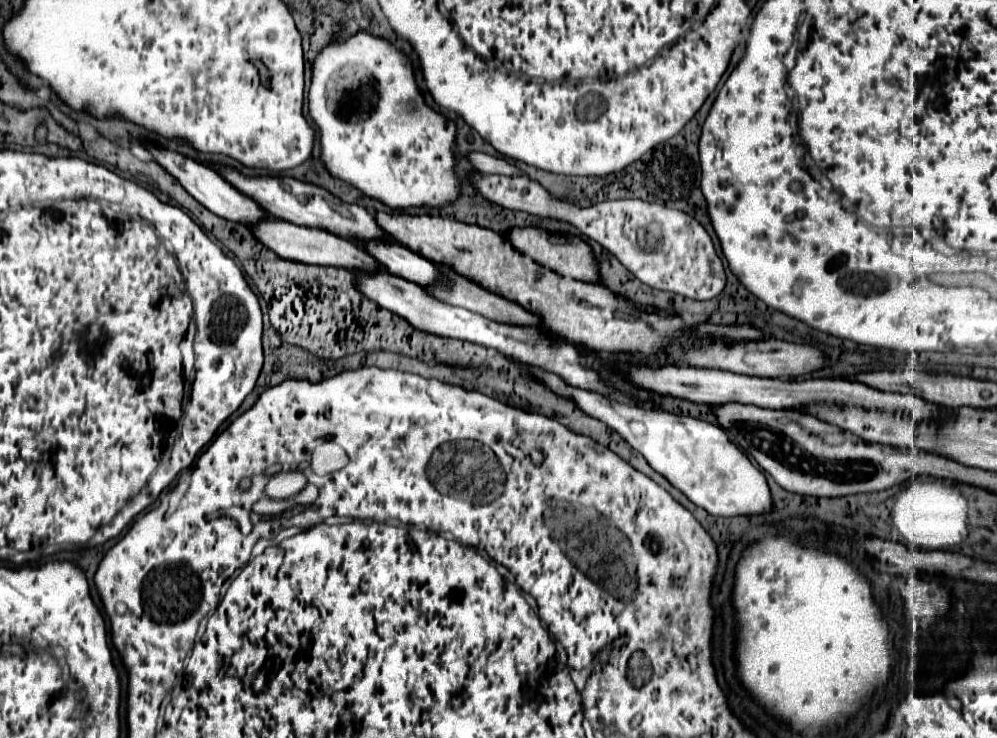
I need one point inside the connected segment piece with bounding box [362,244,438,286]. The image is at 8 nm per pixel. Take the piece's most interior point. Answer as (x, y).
(397, 259)

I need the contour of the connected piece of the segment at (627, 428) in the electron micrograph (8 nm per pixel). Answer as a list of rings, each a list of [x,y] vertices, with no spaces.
[[[518,364],[524,372],[534,372],[538,380],[546,380],[558,396],[570,396],[582,412],[602,420],[608,428],[616,430],[636,452],[640,452],[646,462],[660,472],[674,488],[678,488],[690,502],[708,510],[714,516],[738,516],[738,514],[762,514],[770,510],[770,490],[764,474],[748,460],[748,456],[728,440],[718,424],[704,420],[670,414],[664,410],[640,408],[620,404],[604,394],[574,388],[566,384],[560,376],[552,372],[542,372],[542,368],[530,368],[530,364]]]

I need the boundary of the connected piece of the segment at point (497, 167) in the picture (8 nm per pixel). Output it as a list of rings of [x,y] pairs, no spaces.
[[[470,152],[468,154],[468,160],[470,164],[480,170],[482,174],[506,174],[506,176],[514,176],[518,174],[518,170],[508,164],[506,160],[500,160],[500,158],[494,158],[494,156],[488,156],[484,152]]]

